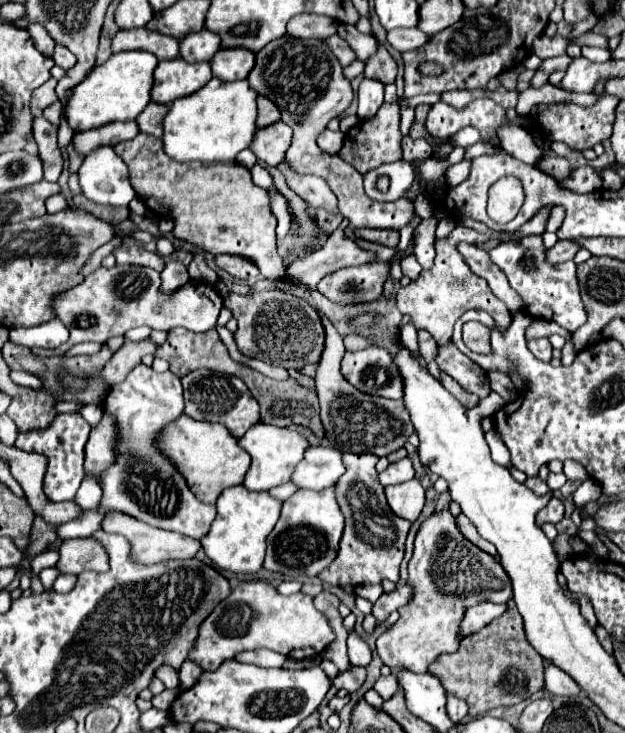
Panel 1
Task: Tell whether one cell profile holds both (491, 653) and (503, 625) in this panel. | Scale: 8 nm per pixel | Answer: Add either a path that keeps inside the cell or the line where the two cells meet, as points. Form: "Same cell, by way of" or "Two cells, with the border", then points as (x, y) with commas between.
Same cell, by way of (498, 639)

